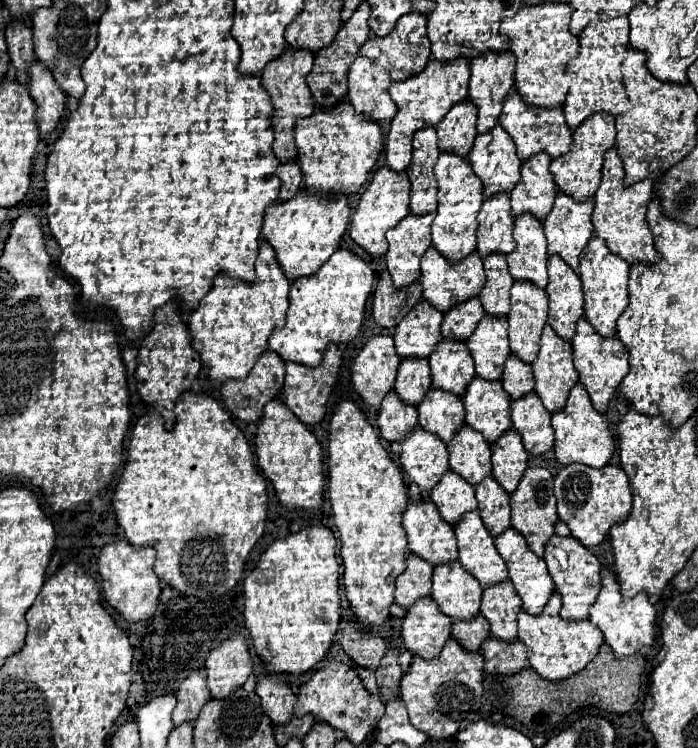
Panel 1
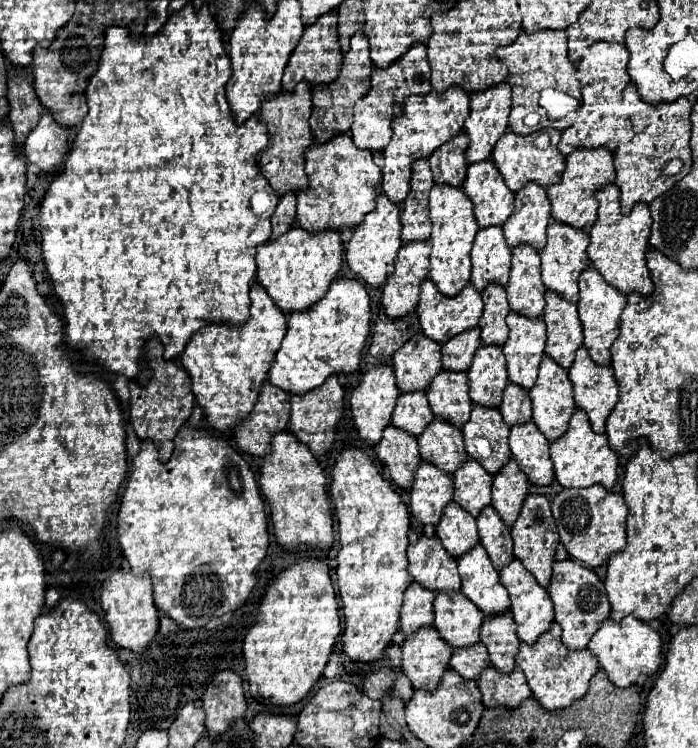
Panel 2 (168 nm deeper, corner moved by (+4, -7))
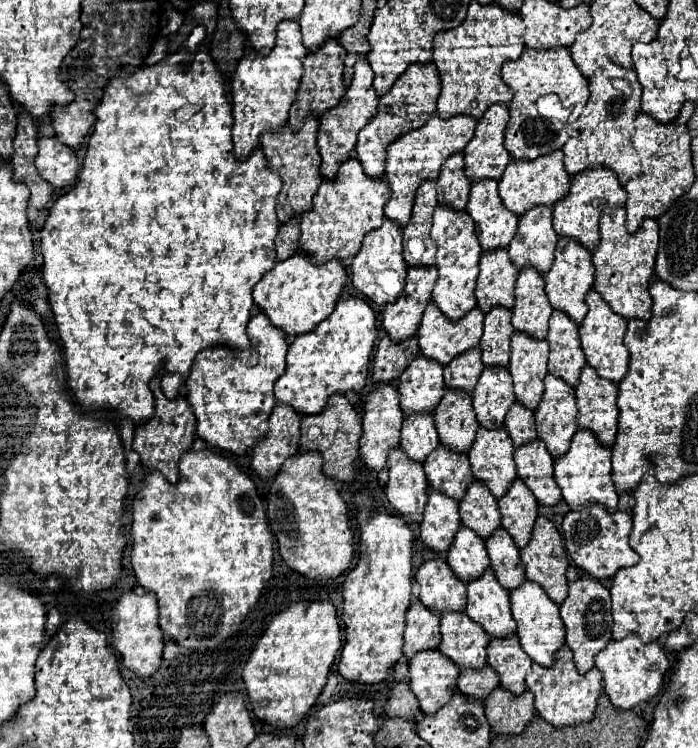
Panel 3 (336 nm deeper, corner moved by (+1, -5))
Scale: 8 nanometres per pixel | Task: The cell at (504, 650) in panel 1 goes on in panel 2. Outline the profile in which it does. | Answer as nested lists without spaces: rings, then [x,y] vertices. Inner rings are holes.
[[[486,667],[480,675],[478,687],[486,707],[518,707],[522,699],[530,697],[524,673],[516,667],[512,673],[500,673],[494,667]]]

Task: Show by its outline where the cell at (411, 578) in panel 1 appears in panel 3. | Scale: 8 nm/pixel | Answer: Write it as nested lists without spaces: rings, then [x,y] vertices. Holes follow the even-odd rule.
[[[417,601],[407,611],[407,627],[403,637],[405,637],[403,653],[407,655],[407,659],[411,659],[419,651],[437,649],[441,641],[439,617],[433,611],[429,611],[425,605],[421,605],[421,601]]]

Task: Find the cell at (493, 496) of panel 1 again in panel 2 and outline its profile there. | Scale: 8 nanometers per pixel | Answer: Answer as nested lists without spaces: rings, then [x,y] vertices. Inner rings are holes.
[[[486,505],[480,509],[476,523],[478,523],[480,543],[488,551],[494,567],[502,569],[514,557],[510,529],[504,525],[504,521],[500,519],[500,515],[496,513],[496,509],[492,505]]]

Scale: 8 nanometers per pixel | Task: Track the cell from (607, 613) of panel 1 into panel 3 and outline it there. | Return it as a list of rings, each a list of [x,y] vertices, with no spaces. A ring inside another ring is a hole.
[[[629,635],[621,641],[609,641],[607,647],[595,657],[595,667],[603,673],[603,687],[613,707],[619,711],[631,711],[657,695],[663,685],[669,661],[657,641],[651,645],[643,645],[639,637]]]

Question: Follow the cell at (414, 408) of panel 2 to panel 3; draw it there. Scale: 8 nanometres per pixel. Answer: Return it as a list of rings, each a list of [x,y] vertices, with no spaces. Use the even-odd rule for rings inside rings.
[[[417,413],[403,421],[401,449],[407,453],[409,459],[423,463],[427,459],[427,453],[431,453],[435,445],[439,445],[439,437],[429,413]]]

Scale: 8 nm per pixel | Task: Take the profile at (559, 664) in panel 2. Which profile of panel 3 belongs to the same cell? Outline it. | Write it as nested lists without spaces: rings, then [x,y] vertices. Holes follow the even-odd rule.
[[[563,645],[557,653],[553,667],[545,669],[533,663],[533,671],[527,677],[527,689],[533,693],[537,715],[543,721],[547,721],[553,727],[569,727],[569,725],[587,723],[595,717],[597,699],[603,693],[603,681],[599,669],[591,669],[587,675],[577,673],[573,665],[573,653],[567,645]]]

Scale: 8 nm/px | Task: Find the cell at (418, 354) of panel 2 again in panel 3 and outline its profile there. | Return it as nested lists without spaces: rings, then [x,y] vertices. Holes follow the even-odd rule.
[[[419,355],[399,377],[399,395],[403,413],[433,413],[443,399],[443,367]]]

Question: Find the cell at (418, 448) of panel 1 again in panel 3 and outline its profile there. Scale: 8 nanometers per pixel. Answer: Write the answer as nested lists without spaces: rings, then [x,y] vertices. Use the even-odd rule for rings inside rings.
[[[429,489],[429,501],[421,523],[423,543],[431,551],[447,553],[459,527],[461,519],[459,519],[459,505],[455,503],[455,499]]]

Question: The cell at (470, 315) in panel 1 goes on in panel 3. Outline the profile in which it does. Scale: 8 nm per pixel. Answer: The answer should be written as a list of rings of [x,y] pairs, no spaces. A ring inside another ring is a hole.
[[[471,349],[469,353],[455,357],[449,365],[443,367],[445,385],[447,385],[447,389],[463,389],[467,393],[473,393],[475,381],[479,379],[481,371],[483,371],[481,351]]]

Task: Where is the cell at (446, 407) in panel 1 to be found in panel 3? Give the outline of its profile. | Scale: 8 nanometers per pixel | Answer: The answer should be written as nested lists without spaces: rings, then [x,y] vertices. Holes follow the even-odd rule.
[[[439,445],[423,463],[429,479],[429,487],[455,501],[461,501],[467,493],[467,485],[473,481],[469,459],[463,453],[449,451]]]

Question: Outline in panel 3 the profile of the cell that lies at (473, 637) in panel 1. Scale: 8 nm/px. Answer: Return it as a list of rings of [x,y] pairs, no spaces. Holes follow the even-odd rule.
[[[485,665],[483,669],[463,669],[459,675],[457,689],[463,695],[483,701],[493,689],[497,689],[497,685],[499,685],[497,673],[489,665]]]

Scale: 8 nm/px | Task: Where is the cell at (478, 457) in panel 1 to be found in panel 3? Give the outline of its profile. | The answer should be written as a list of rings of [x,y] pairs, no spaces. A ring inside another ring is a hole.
[[[473,481],[467,489],[467,495],[459,503],[461,523],[475,531],[481,539],[491,537],[495,529],[501,527],[501,513],[497,509],[497,499],[487,493],[487,487],[479,481]]]

